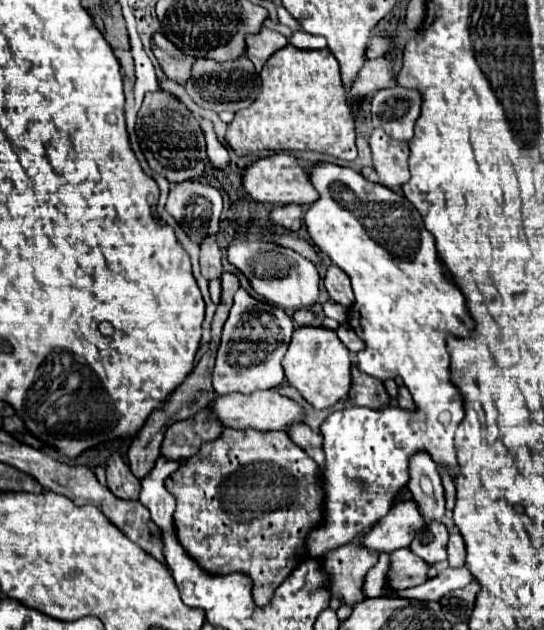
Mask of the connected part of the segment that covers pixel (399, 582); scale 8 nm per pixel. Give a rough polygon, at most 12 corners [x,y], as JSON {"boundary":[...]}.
{"boundary":[[408,547],[390,555],[386,591],[424,583],[430,565]]}

